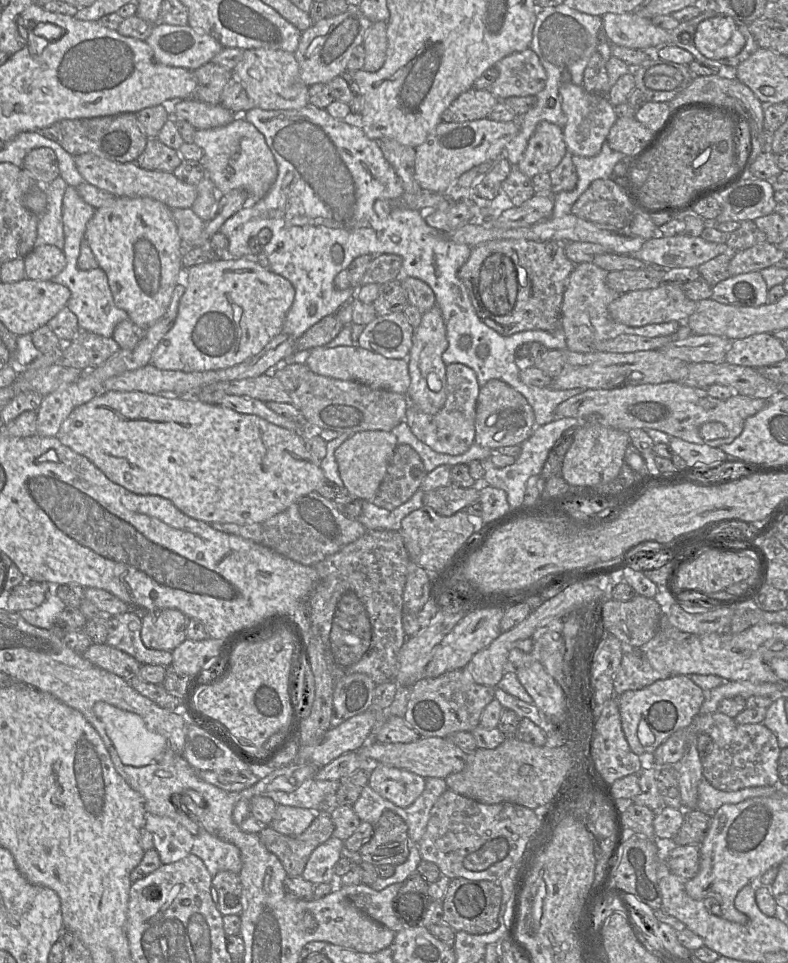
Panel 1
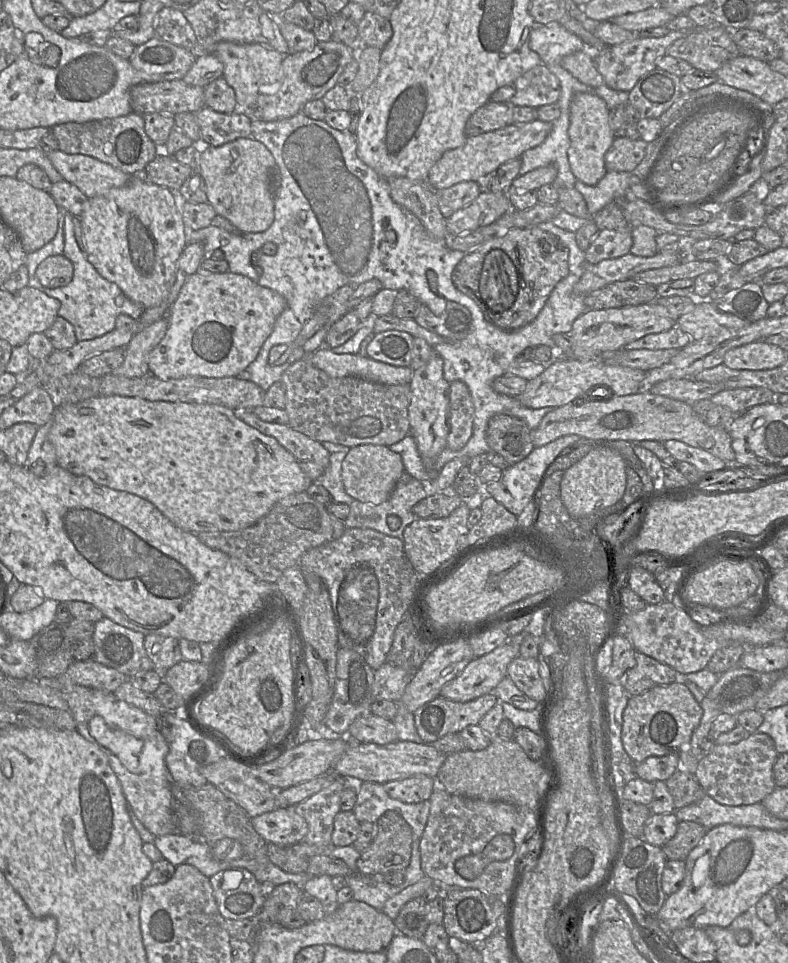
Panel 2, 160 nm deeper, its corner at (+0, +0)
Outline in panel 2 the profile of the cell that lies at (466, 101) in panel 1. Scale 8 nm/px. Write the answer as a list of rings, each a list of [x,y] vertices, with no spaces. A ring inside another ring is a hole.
[[[490,100],[470,116],[465,126],[465,133],[467,137],[477,136],[513,123],[513,106]]]

